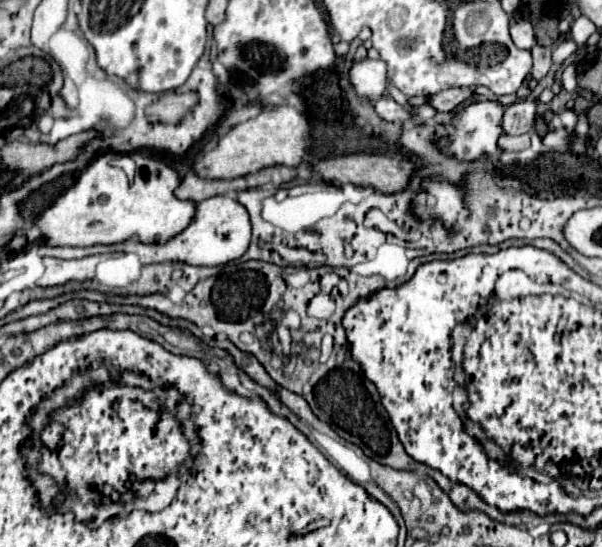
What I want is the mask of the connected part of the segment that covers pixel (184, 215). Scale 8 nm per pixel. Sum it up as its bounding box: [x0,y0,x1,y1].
[37,153,195,247]

